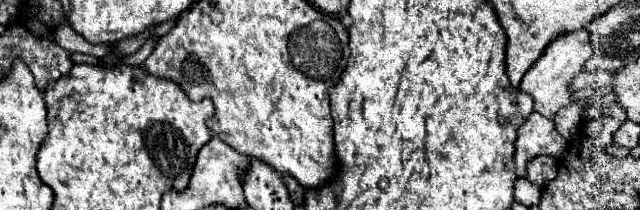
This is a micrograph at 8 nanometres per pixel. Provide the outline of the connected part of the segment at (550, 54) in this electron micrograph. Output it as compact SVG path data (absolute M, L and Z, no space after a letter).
M587 27L559 35L559 39L553 39L543 55L531 65L531 69L523 75L523 81L519 89L523 93L529 93L535 99L535 111L539 111L545 117L555 117L555 113L567 105L571 105L575 91L571 89L571 79L583 71L585 63L595 55L595 45L591 45Z

